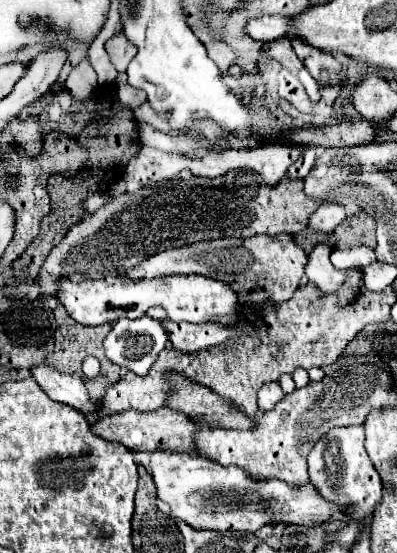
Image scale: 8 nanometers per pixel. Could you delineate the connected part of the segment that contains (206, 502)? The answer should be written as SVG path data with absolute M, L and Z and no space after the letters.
M156 450L150 458L150 474L154 478L158 498L164 500L174 518L184 520L196 530L244 530L254 532L268 522L284 524L322 524L328 518L344 514L344 506L326 504L322 514L322 500L312 484L302 488L288 488L280 480L252 480L238 466L220 466L196 452Z

